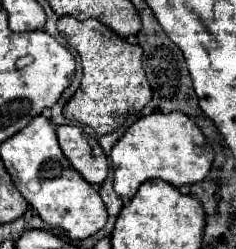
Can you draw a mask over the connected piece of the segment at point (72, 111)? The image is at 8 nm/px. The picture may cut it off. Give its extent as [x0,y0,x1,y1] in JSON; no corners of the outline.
[58,17,152,135]

